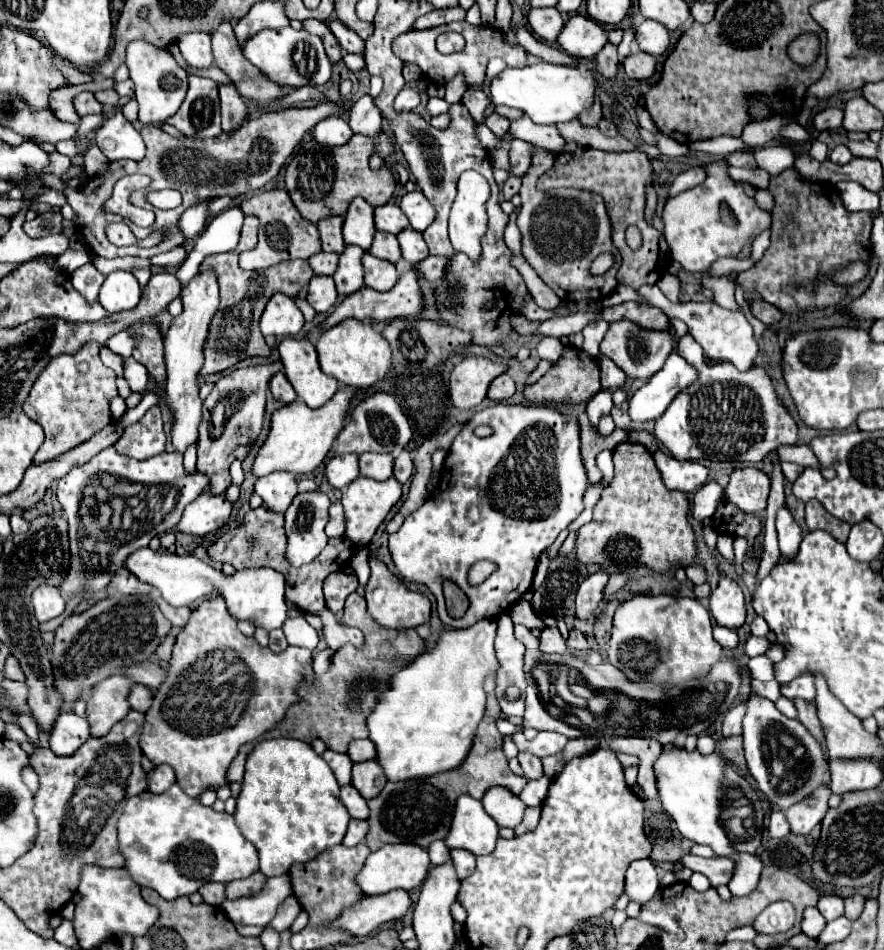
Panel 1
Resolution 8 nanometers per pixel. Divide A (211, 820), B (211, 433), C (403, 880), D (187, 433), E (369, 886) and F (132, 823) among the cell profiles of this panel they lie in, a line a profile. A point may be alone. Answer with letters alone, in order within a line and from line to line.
A F
B
C E
D

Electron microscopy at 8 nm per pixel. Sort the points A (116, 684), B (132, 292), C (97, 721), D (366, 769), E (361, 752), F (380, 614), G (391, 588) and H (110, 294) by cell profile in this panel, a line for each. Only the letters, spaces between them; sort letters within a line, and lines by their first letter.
A C
B H
D
E
F G

